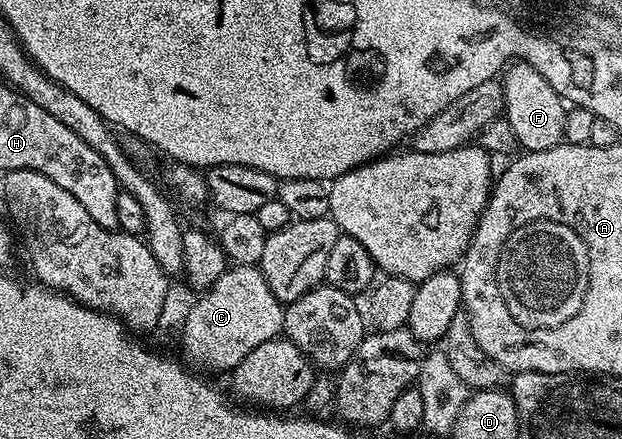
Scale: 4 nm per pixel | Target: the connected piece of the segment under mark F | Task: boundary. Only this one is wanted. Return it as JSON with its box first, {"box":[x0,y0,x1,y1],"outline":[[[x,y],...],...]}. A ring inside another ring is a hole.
{"box":[501,61,567,152],"outline":[[[525,61],[511,62],[501,76],[502,105],[504,118],[512,125],[512,133],[516,133],[518,147],[523,152],[552,149],[563,142],[564,121],[567,104],[556,89],[552,89],[549,79]]]}

